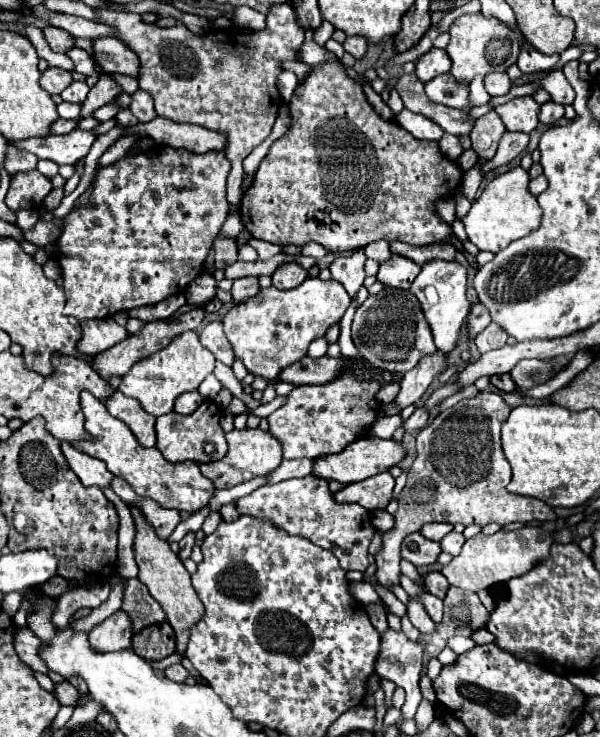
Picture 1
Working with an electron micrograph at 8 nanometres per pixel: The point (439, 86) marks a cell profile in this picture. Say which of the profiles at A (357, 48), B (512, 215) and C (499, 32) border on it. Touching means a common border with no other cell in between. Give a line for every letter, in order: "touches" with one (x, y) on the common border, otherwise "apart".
A: apart
B: apart
C: touches (456, 79)

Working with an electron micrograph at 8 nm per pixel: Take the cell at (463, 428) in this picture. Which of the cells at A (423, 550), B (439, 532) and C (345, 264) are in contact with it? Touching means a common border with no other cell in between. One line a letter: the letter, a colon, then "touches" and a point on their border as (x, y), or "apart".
A: touches (404, 539)
B: touches (436, 522)
C: apart

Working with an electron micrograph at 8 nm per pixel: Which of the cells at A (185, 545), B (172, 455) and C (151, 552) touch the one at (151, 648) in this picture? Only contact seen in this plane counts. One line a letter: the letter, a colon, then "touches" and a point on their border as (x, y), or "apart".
A: apart
B: apart
C: touches (174, 634)

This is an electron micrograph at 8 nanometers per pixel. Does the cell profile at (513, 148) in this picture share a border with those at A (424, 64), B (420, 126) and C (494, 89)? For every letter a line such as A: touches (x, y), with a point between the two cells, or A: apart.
A: apart
B: apart
C: apart

